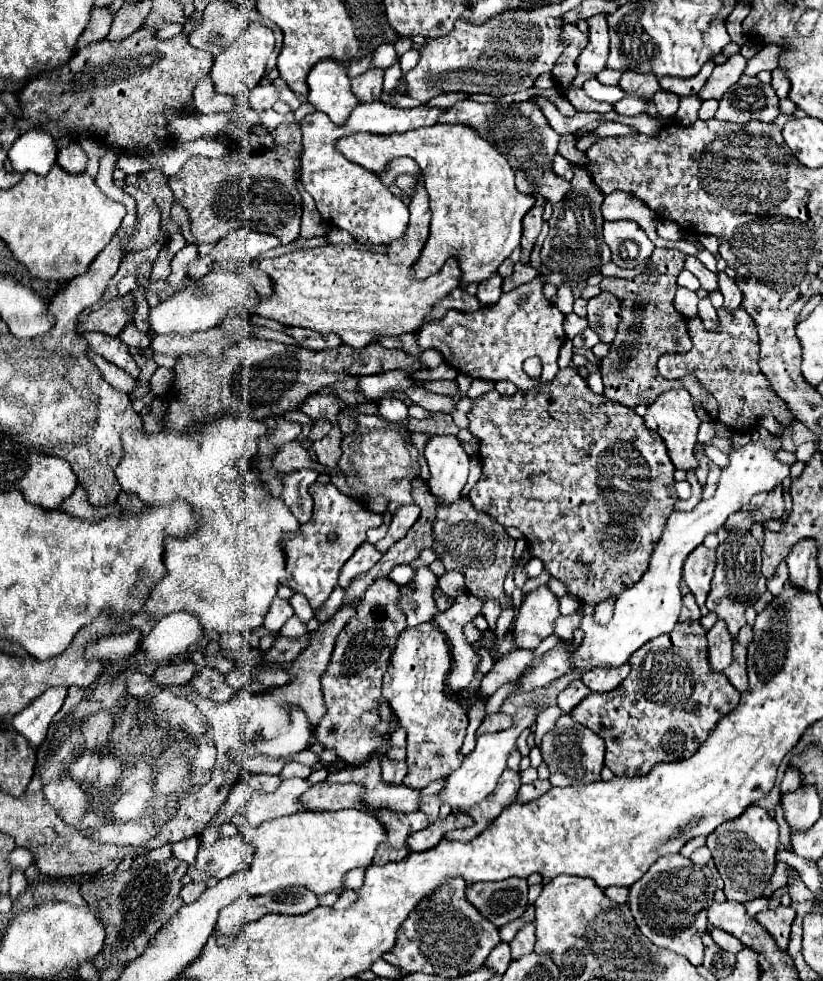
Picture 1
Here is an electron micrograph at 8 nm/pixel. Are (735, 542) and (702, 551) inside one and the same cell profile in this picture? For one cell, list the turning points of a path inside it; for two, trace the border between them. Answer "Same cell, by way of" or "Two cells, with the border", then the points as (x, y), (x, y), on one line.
Two cells, with the border (706, 610), (707, 596), (710, 592), (711, 580), (713, 579), (714, 569), (716, 566), (716, 550)

